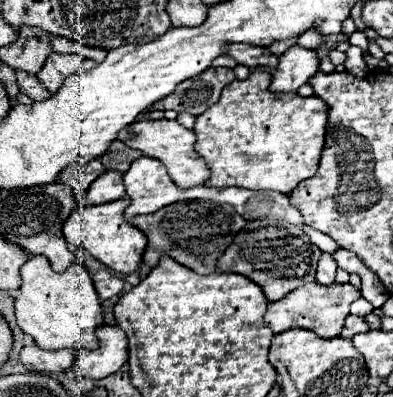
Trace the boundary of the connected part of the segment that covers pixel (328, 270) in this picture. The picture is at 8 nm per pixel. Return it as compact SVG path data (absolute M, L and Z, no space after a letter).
M321 254L319 266L317 266L317 282L319 284L335 282L335 272L337 272L337 262L333 260L333 256L331 254Z

